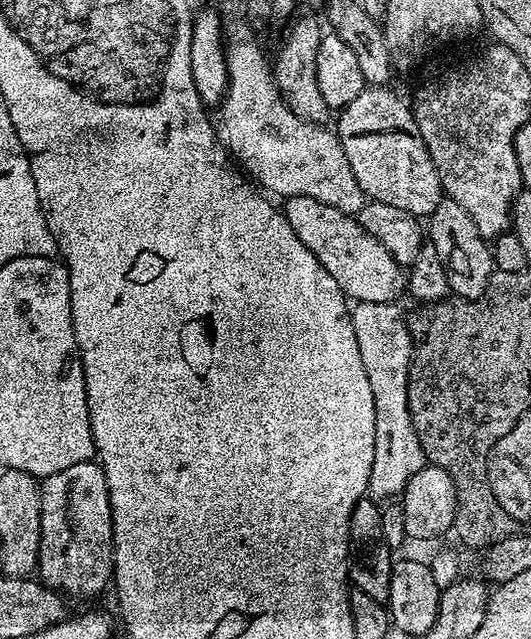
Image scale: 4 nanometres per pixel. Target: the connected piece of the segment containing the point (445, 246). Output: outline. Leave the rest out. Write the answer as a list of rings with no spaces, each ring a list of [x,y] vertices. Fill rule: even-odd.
[[[442,199],[439,207],[427,219],[427,241],[435,247],[439,259],[443,259],[443,271],[447,271],[447,283],[450,294],[461,297],[464,301],[474,301],[484,295],[487,283],[495,271],[493,253],[489,250],[490,242],[479,235],[475,219],[467,215],[464,207],[448,199]]]

